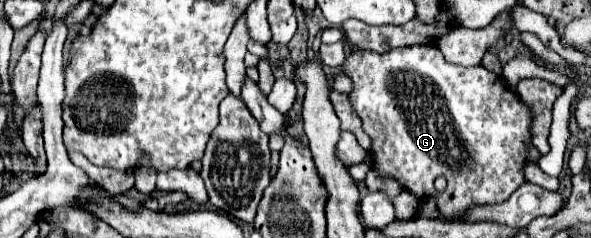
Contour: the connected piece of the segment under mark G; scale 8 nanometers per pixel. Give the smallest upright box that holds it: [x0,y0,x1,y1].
[341,44,533,218]

